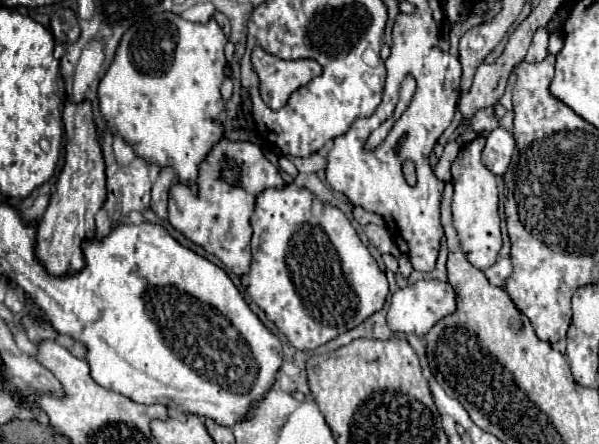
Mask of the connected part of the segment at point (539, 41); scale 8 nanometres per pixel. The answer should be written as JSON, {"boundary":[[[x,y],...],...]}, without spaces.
{"boundary":[[[539,29],[531,41],[531,47],[527,51],[527,61],[535,63],[535,61],[543,61],[547,57],[547,43],[549,43],[549,31],[547,29]]]}

